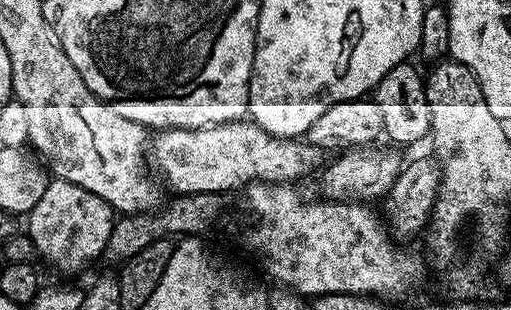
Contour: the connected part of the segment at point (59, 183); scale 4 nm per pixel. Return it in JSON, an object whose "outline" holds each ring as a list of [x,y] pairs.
{"outline":[[[55,178],[48,183],[41,202],[33,206],[26,220],[25,232],[42,259],[47,259],[59,272],[79,272],[102,257],[109,241],[113,213],[97,194],[89,194],[89,190],[81,190],[81,186],[73,186],[73,182]]]}

